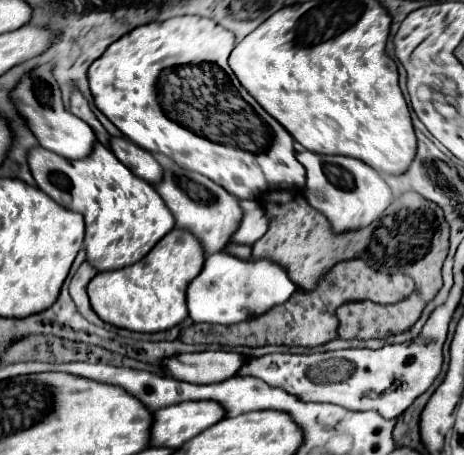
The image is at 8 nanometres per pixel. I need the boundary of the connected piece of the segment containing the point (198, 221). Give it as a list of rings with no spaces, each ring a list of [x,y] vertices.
[[[157,155],[157,159],[163,165],[163,181],[159,181],[159,185],[155,185],[155,189],[161,195],[161,199],[165,201],[167,209],[173,213],[175,227],[187,229],[189,233],[193,233],[201,241],[205,255],[223,251],[231,233],[235,233],[235,229],[239,227],[239,221],[241,221],[239,199],[235,195],[231,195],[227,189],[223,189],[221,185],[203,177],[201,173],[183,169],[183,167],[175,165],[175,161],[161,157],[161,155]]]

